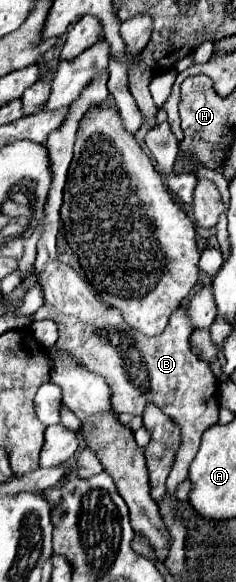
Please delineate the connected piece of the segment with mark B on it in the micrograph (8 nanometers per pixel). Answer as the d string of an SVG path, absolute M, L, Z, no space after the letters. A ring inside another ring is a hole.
M105 72L105 76L97 76L97 80L93 80L93 84L89 84L89 88L85 88L85 92L81 92L81 96L71 104L71 110L69 110L69 120L65 120L65 124L57 130L57 132L51 132L45 146L49 148L49 156L51 156L51 162L53 162L53 188L49 192L49 200L47 200L47 206L45 206L45 222L43 222L43 232L41 232L41 240L37 242L37 260L35 260L35 276L37 276L37 282L43 286L43 294L45 294L45 304L43 308L39 308L35 314L32 315L32 321L38 321L43 319L55 320L59 324L59 340L57 340L57 350L59 352L65 352L65 354L73 354L79 364L83 364L85 368L89 368L89 372L93 374L99 374L109 390L111 390L111 406L113 406L113 412L129 412L129 414L143 414L143 398L145 398L145 404L155 404L163 414L167 414L179 428L181 428L181 446L177 450L177 456L175 456L175 464L171 466L171 472L167 476L167 496L163 498L163 502L159 504L159 510L161 510L161 516L169 528L169 534L171 534L171 546L169 546L169 556L167 560L183 560L185 558L185 528L183 528L183 518L177 516L177 498L175 498L175 488L177 484L181 484L183 480L187 480L187 474L189 474L189 462L193 460L193 456L197 454L199 450L199 442L201 442L201 436L203 432L217 424L219 420L219 402L215 398L217 394L217 378L213 376L213 372L209 370L207 362L199 360L193 352L191 352L191 332L193 332L193 326L191 326L191 320L187 318L187 310L185 306L177 308L173 314L171 314L171 320L167 324L167 328L163 330L163 334L159 336L145 336L133 328L129 328L121 316L121 312L105 302L99 300L97 292L91 288L89 282L85 282L71 266L67 264L61 264L57 262L57 252L55 252L55 236L57 236L57 230L59 230L59 208L61 208L61 202L63 202L63 186L65 186L65 180L67 180L67 168L71 164L71 158L73 158L73 142L75 142L75 132L77 132L77 126L79 126L79 120L83 118L83 114L89 110L89 104L101 104L107 100L109 96L109 90L107 90L107 78L109 74Z

